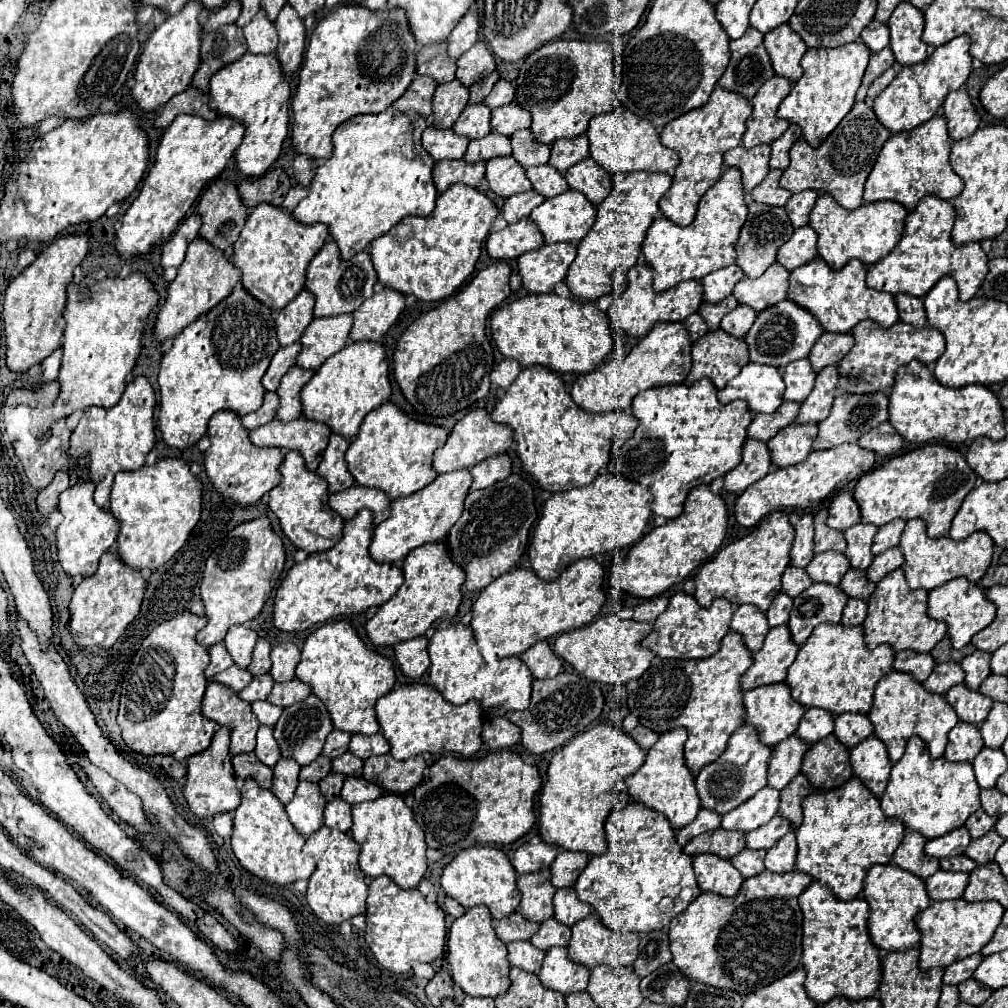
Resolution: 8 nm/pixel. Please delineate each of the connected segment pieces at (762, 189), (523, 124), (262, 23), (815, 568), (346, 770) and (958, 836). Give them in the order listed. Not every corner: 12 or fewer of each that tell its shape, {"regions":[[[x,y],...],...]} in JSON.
{"regions":[[[769,171],[751,191],[757,203],[783,207],[791,193],[779,187],[781,171]],[[515,103],[491,111],[491,131],[511,137],[531,115]],[[259,11],[243,29],[249,53],[273,53],[275,25]],[[835,551],[819,553],[807,565],[815,583],[839,585],[849,563]],[[351,753],[333,759],[335,773],[361,777],[363,761]],[[965,827],[925,843],[929,857],[961,855],[971,837]]]}

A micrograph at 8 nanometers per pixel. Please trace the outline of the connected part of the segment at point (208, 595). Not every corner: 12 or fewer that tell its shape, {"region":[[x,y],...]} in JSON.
{"region":[[271,521],[235,527],[207,559],[201,599],[211,647],[257,617],[285,547]]}

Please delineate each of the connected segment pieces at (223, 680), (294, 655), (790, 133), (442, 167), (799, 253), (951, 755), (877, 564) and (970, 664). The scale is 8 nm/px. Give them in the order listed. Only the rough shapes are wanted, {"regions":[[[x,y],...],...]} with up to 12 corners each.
{"regions":[[[229,667],[209,679],[227,685],[235,693],[251,683],[247,669]],[[295,645],[271,649],[275,683],[295,677],[299,649]],[[799,125],[771,143],[771,169],[789,167],[789,149],[801,137]],[[439,161],[433,165],[437,193],[453,183],[477,187],[485,163]],[[795,229],[777,261],[793,271],[817,257],[817,233]],[[959,721],[949,733],[947,761],[973,761],[983,749],[979,727]],[[899,547],[873,559],[867,573],[877,583],[903,565]],[[975,651],[961,661],[965,685],[977,691],[989,677],[989,653]]]}

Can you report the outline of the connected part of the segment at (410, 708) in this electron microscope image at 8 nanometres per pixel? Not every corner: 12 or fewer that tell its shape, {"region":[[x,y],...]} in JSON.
{"region":[[401,685],[375,703],[397,761],[471,759],[477,701],[453,705],[431,685]]}

